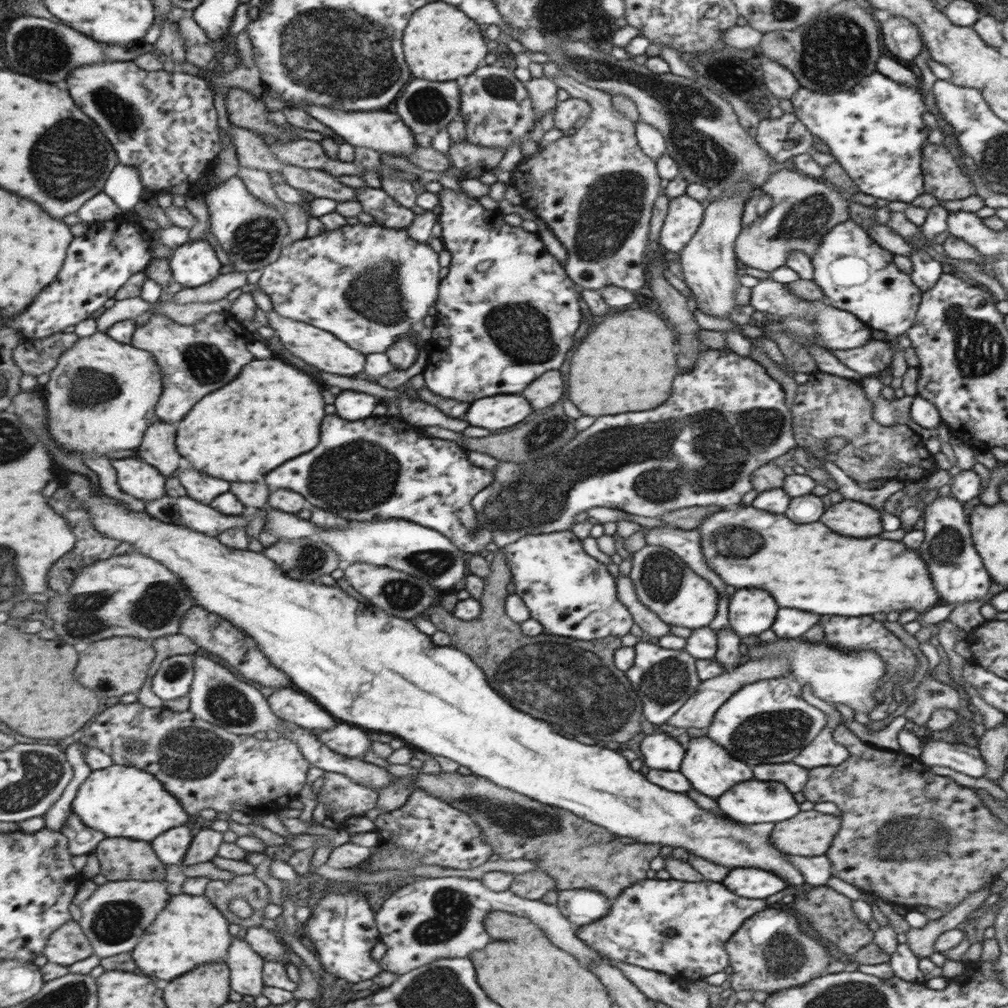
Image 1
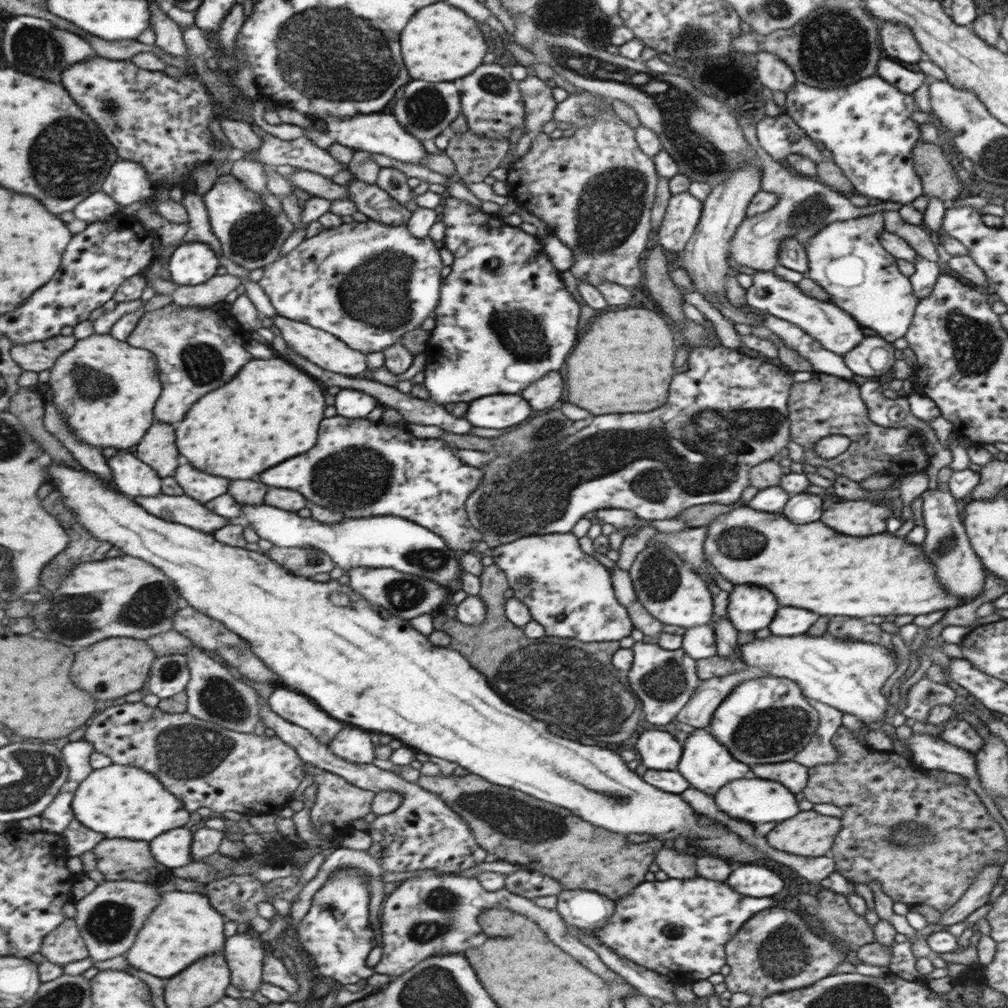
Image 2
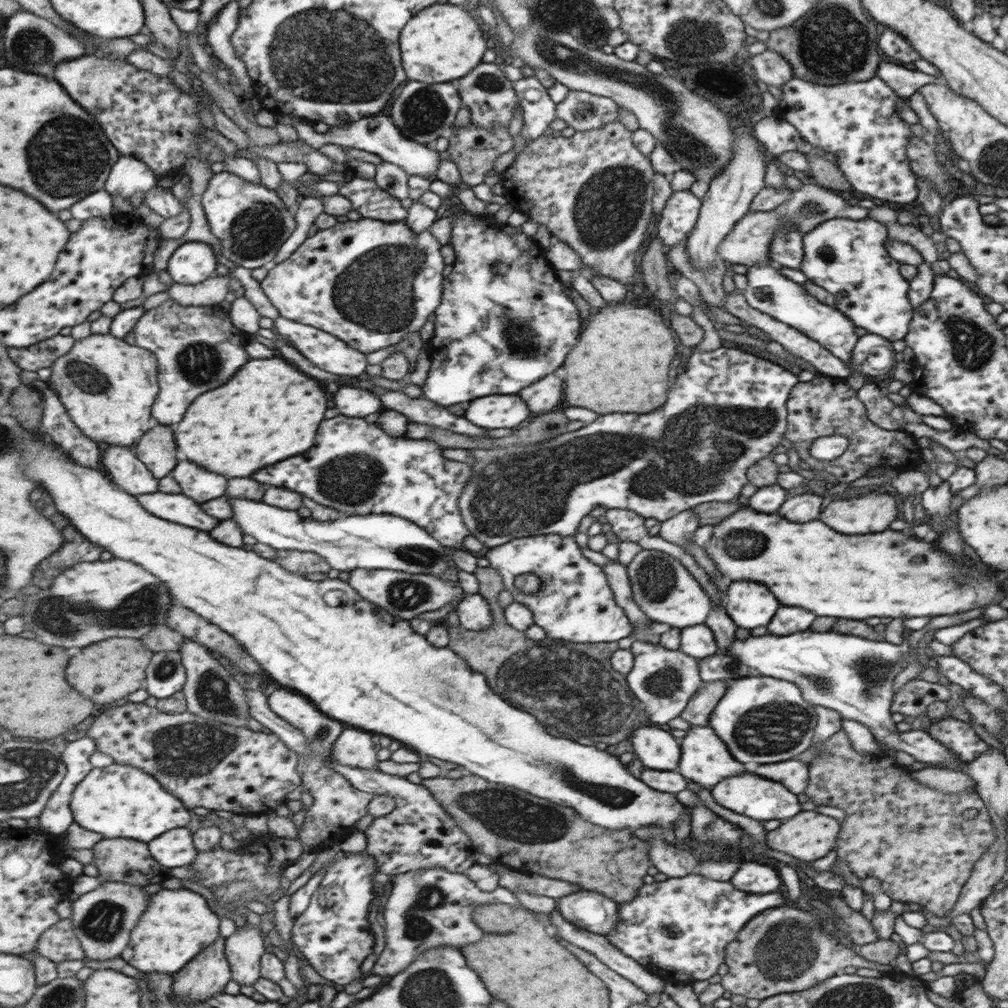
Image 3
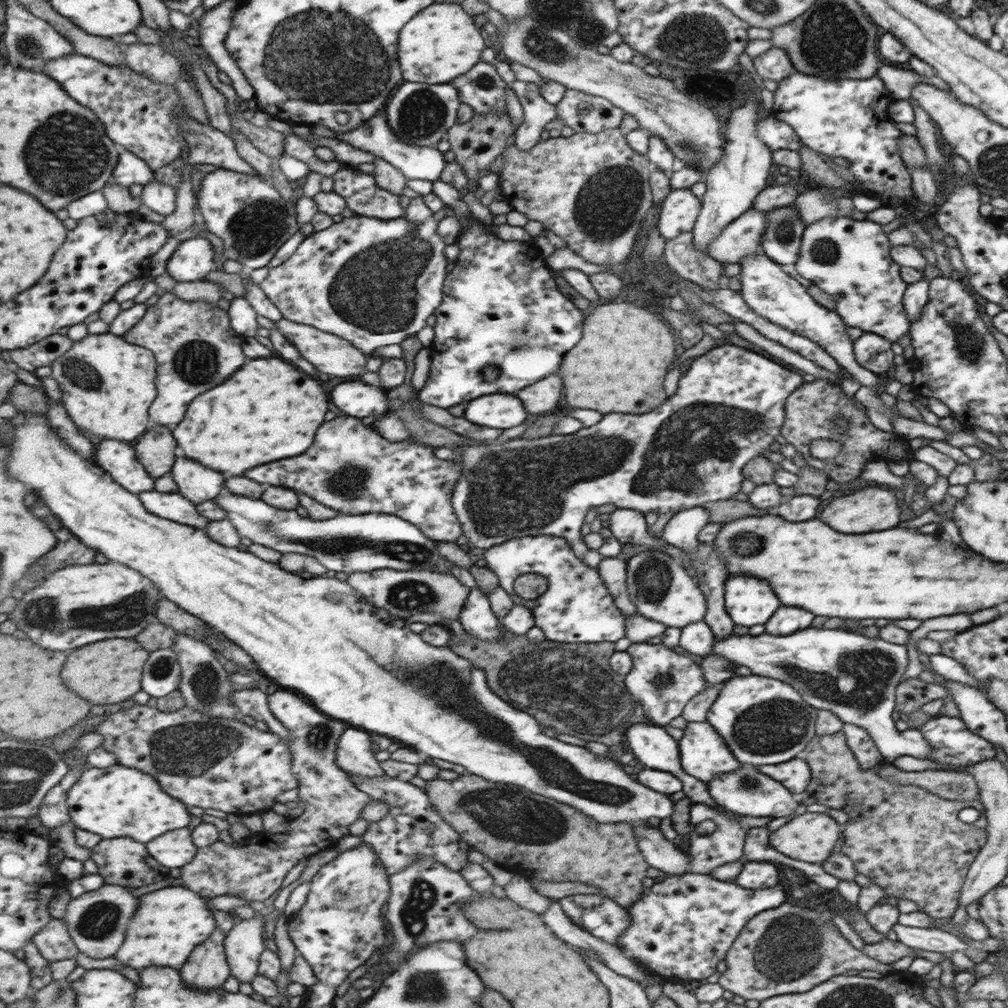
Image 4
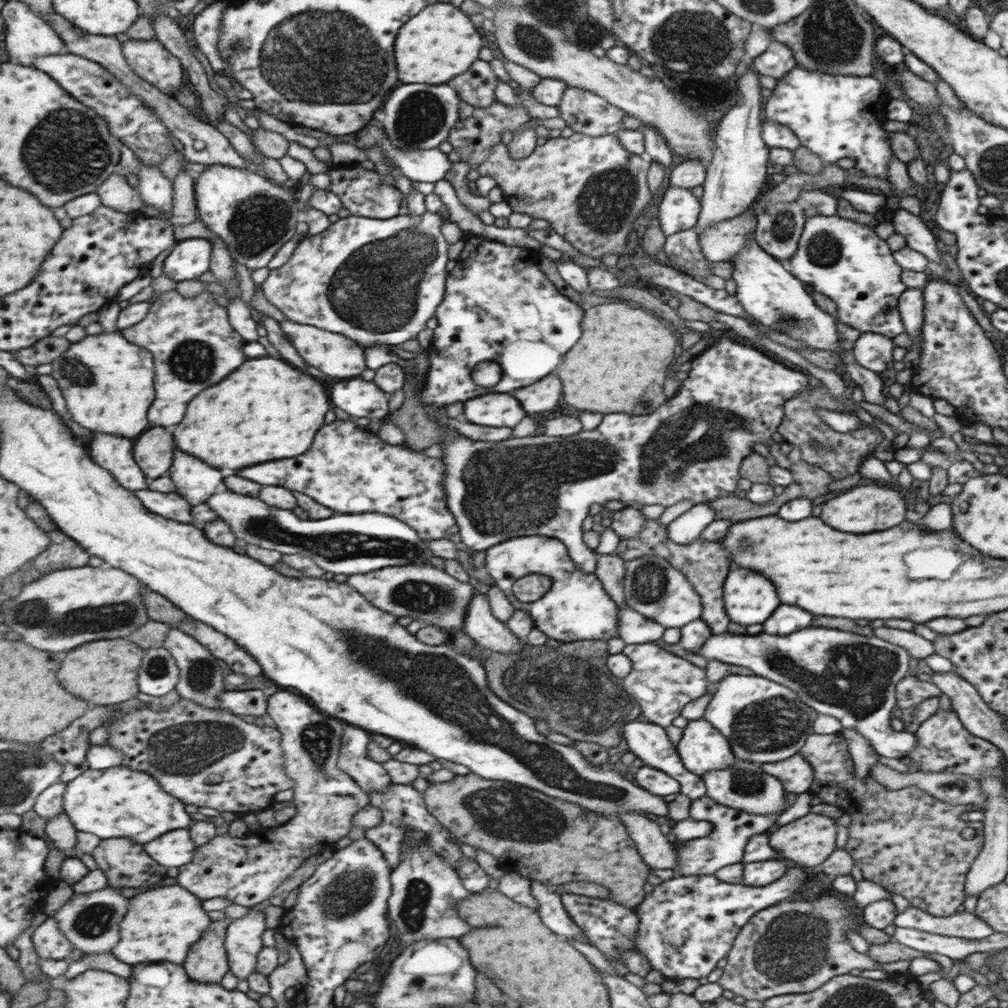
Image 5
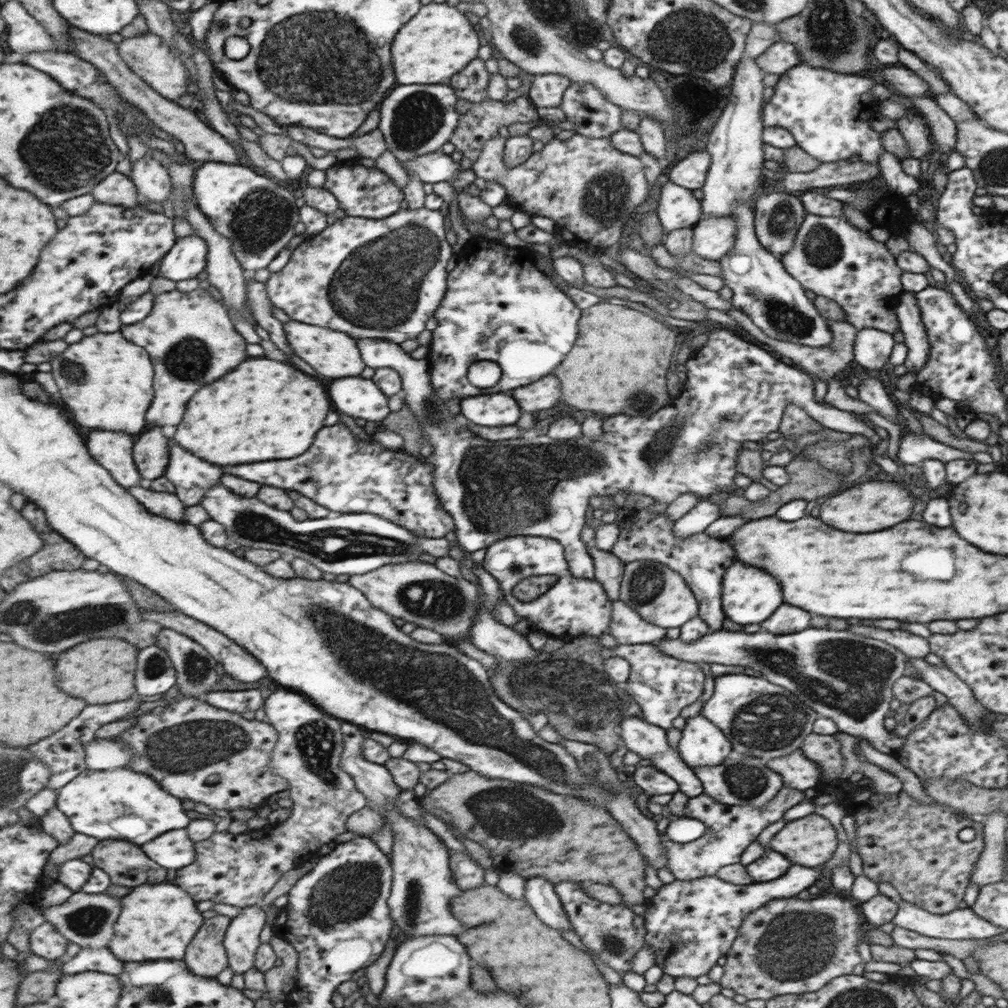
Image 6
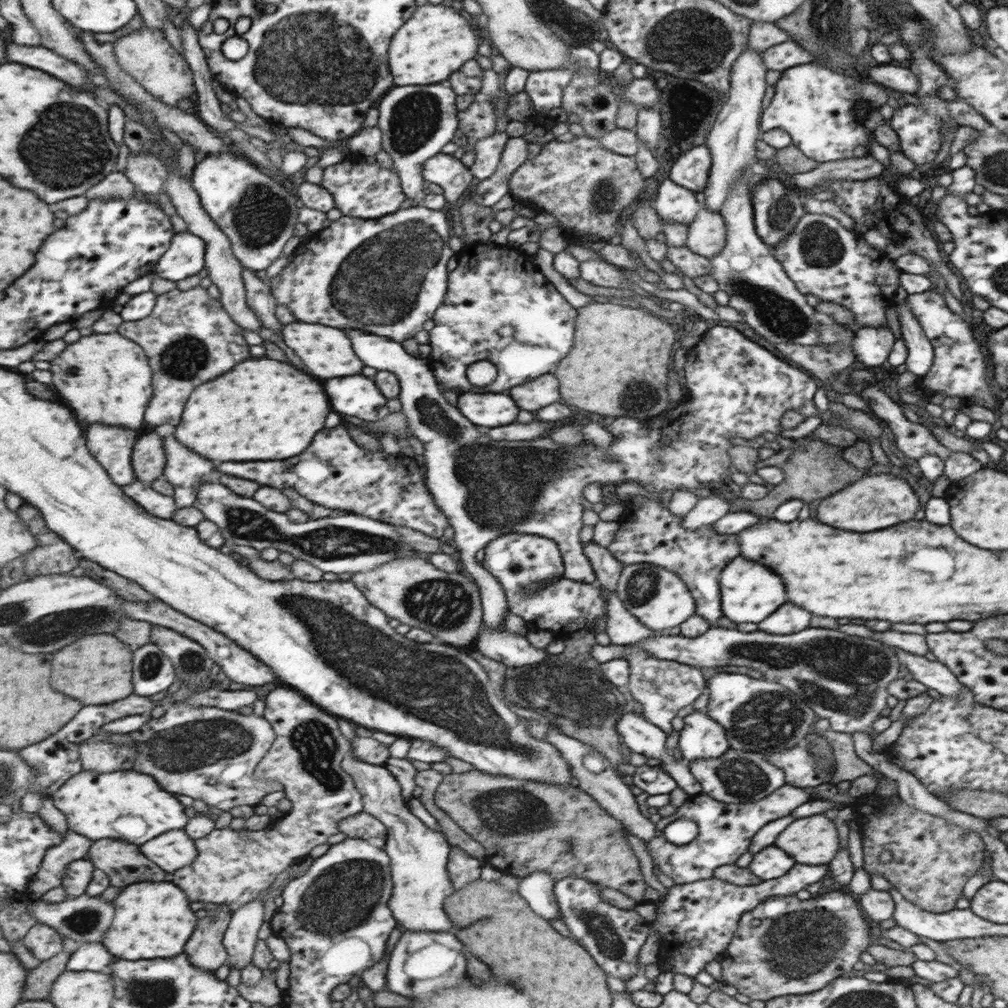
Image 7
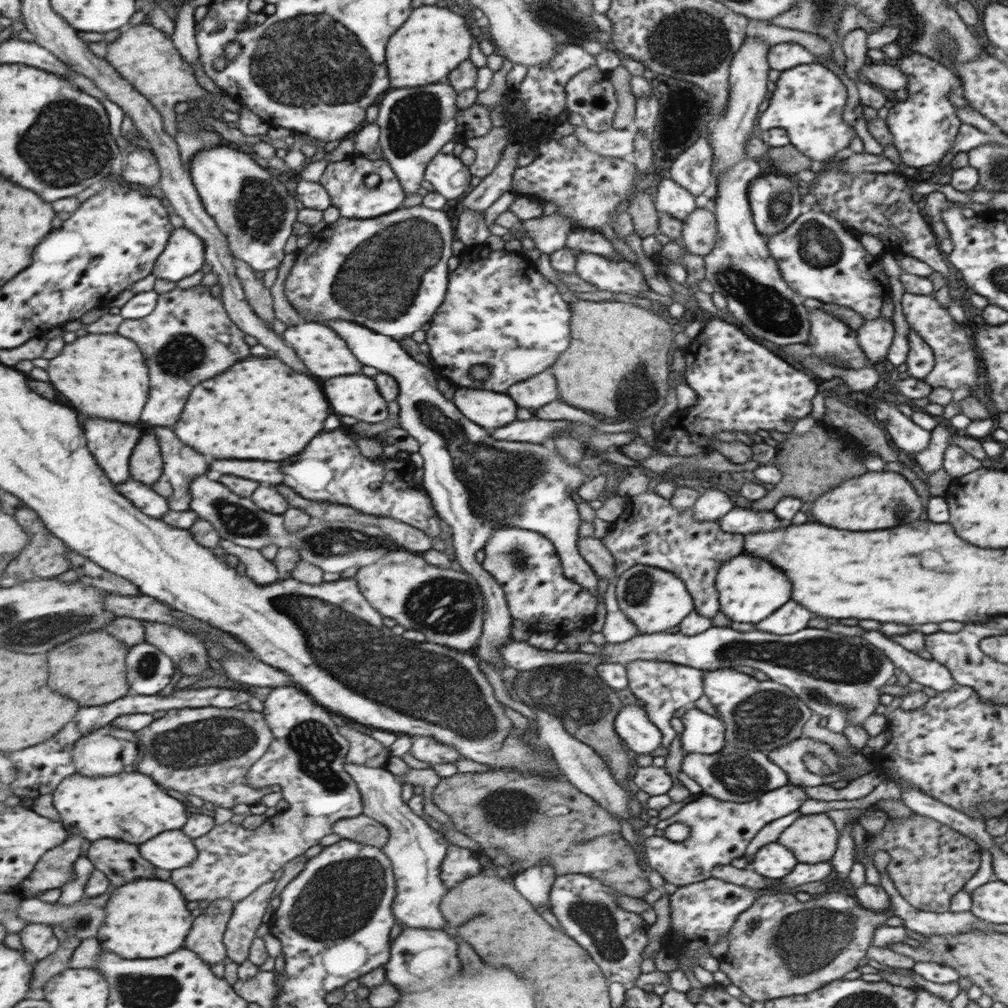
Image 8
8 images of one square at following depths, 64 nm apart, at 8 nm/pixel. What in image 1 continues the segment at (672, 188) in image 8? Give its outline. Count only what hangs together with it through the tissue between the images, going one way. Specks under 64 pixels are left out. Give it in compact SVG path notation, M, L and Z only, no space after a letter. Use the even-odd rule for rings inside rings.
M686 193L669 199L669 207L659 236L664 250L680 252L694 236L703 219L705 204Z

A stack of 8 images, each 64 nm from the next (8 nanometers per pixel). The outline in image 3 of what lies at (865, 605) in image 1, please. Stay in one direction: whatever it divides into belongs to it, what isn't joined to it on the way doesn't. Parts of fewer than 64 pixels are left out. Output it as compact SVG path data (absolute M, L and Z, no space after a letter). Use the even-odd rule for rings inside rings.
M748 507L740 510L718 525L713 526L712 539L704 546L710 560L720 572L732 580L754 580L772 586L776 594L780 594L780 602L784 606L806 608L818 616L834 616L834 618L914 618L914 616L942 616L956 614L980 606L987 606L1004 598L1004 586L990 578L986 572L976 570L968 584L954 582L956 560L934 548L924 540L916 540L906 532L884 530L880 534L862 534L848 536L830 530L820 520L812 520L806 524L788 522L778 514L760 514Z

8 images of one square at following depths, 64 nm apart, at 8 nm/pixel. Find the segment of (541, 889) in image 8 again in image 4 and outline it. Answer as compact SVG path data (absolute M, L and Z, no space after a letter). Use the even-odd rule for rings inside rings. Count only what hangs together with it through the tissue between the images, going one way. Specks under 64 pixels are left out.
M551 898L550 906L543 912L544 922L552 927L564 942L573 945L574 948L590 949L599 956L598 960L604 963L610 970L620 976L635 980L644 986L658 984L652 979L652 974L644 975L637 967L639 963L628 956L627 953L616 944L604 942L602 938L592 936L577 924L574 924L562 908L559 899Z

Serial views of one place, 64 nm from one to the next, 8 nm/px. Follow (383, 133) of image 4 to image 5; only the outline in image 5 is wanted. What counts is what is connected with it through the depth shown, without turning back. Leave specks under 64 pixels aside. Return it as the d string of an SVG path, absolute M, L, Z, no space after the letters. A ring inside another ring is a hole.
M380 118L372 125L364 127L355 139L358 146L380 145L385 156L392 159L392 165L397 167L407 179L414 182L438 182L445 179L446 173L452 169L452 163L447 154L438 147L428 150L406 152L396 148L387 138L381 127Z

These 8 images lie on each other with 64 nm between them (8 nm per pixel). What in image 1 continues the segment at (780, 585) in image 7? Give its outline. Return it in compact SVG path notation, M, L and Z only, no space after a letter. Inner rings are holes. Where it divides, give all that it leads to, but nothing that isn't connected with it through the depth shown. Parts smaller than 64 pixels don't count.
M738 588L730 598L730 626L740 636L756 636L772 626L776 610L778 604L766 590Z

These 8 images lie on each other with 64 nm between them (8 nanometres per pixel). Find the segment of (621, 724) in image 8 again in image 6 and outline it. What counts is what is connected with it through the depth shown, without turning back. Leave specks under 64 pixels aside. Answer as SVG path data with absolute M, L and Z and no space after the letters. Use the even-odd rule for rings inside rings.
M628 717L624 719L622 724L623 739L625 745L630 752L636 752L638 756L642 756L646 760L651 760L652 764L673 778L679 784L679 790L689 798L696 798L700 794L704 794L703 782L696 776L692 767L683 761L683 757L676 748L670 747L666 740L666 729L649 723L645 719L639 717Z

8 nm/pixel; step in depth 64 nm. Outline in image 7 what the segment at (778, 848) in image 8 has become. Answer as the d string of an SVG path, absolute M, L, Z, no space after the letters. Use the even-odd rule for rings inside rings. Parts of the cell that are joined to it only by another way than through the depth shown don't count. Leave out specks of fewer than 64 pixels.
M767 846L753 854L753 860L748 868L752 874L766 881L770 878L775 879L784 876L794 864L796 862L784 850L780 850L776 846Z

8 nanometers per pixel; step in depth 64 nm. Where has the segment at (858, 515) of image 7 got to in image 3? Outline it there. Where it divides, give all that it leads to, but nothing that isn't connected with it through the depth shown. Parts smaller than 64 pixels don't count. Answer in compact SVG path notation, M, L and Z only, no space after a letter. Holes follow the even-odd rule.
M877 490L860 498L832 502L820 514L820 520L828 522L828 526L842 534L870 534L890 528L896 516L896 500L890 494L880 494Z

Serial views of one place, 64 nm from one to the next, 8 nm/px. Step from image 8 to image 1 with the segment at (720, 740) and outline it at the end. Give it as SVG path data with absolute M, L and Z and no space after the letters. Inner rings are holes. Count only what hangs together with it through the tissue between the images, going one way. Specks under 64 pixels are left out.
M708 734L691 738L687 750L688 752L686 752L683 760L684 768L680 772L692 782L692 788L696 788L700 794L706 794L707 797L718 798L730 786L754 778L754 774L752 774L752 770L750 770L748 764L732 758L728 754L728 750L720 746L716 741L713 741Z

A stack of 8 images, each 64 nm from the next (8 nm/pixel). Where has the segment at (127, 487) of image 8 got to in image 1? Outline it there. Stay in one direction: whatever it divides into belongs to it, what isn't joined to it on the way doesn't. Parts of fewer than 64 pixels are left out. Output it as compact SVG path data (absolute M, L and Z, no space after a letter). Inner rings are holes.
M168 495L158 500L148 501L147 508L150 515L154 515L162 522L184 524L188 528L194 528L212 536L220 536L224 530L230 530L230 528L248 526L244 516L222 514L220 510L206 506L190 496L176 498Z

